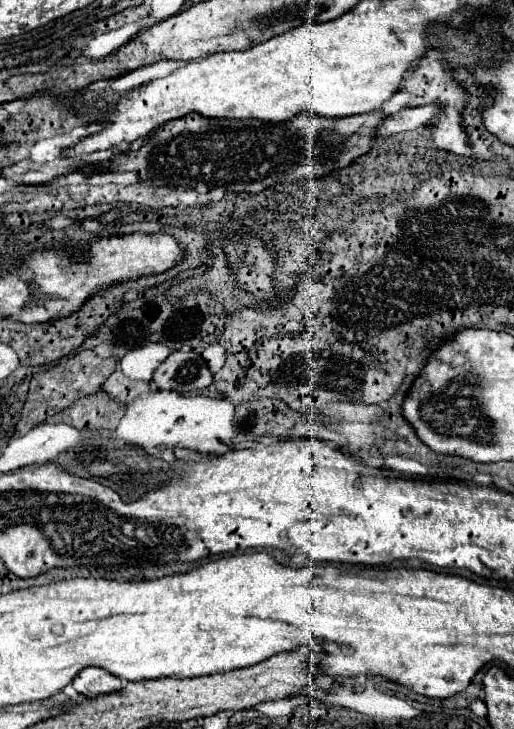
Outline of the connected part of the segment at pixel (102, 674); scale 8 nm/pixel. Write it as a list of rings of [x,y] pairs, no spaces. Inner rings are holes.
[[[86,667],[76,675],[72,687],[84,697],[92,697],[92,695],[108,695],[112,691],[120,691],[122,681],[100,667]]]

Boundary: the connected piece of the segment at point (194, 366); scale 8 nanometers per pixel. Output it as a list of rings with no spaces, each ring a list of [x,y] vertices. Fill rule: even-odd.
[[[174,351],[154,371],[154,383],[158,389],[170,389],[178,393],[194,393],[206,389],[212,383],[212,371],[202,355],[196,351]]]

